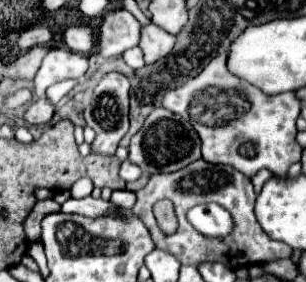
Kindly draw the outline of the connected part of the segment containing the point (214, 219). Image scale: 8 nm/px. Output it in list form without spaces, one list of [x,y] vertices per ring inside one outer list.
[[[205,203],[205,205],[197,205],[189,211],[189,221],[191,225],[207,235],[207,237],[223,237],[231,231],[233,221],[231,215],[217,203]]]

